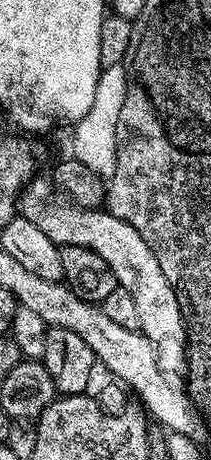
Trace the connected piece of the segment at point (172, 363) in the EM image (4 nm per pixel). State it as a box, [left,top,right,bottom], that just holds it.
[17,177,187,376]

